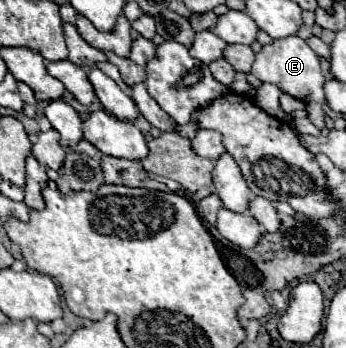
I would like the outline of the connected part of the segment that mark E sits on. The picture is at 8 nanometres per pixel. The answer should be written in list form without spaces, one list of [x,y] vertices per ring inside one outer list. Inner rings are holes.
[[[299,36],[281,38],[269,46],[263,46],[263,50],[255,54],[251,74],[257,76],[261,82],[277,84],[283,92],[287,92],[303,102],[321,102],[321,104],[325,102],[325,92],[323,92],[325,78],[321,74],[319,56]]]

